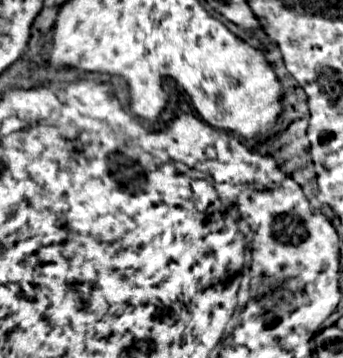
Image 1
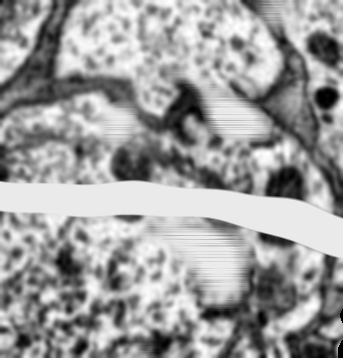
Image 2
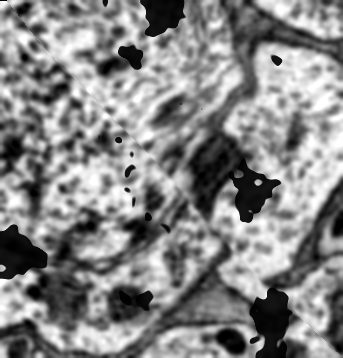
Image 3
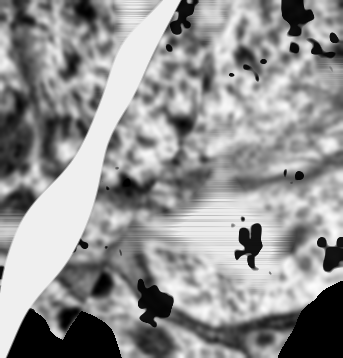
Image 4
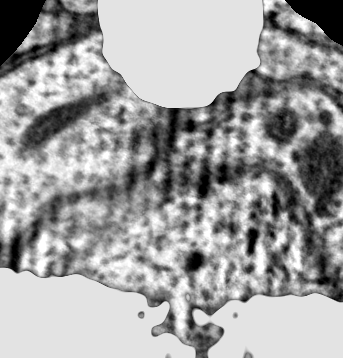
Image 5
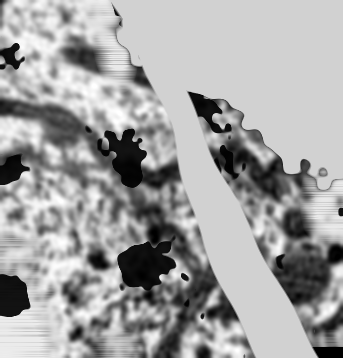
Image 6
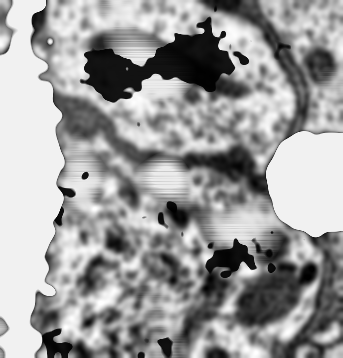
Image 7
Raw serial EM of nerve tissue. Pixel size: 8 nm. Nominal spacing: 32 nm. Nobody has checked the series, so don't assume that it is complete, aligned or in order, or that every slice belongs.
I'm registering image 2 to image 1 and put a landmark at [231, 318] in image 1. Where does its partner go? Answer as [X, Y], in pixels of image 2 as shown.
[232, 345]

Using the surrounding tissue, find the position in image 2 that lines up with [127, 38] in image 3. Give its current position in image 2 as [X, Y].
[39, 260]

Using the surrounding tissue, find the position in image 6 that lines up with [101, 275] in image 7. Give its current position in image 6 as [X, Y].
[85, 290]

